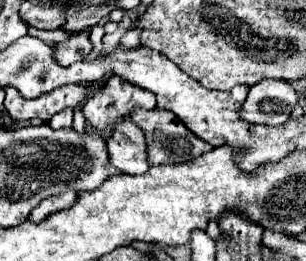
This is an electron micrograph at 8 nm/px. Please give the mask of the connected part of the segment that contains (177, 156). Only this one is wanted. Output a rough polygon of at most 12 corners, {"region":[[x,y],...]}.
{"region":[[138,109],[150,165],[184,163],[212,147],[166,109]]}

